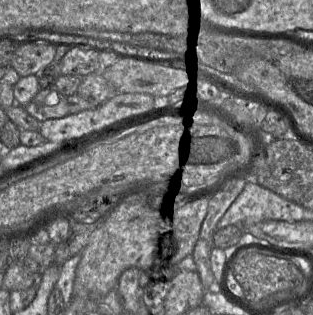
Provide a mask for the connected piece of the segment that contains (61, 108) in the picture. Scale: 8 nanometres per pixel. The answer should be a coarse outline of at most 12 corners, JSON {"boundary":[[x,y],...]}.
{"boundary":[[40,89],[24,109],[40,123],[68,115],[66,96]]}

